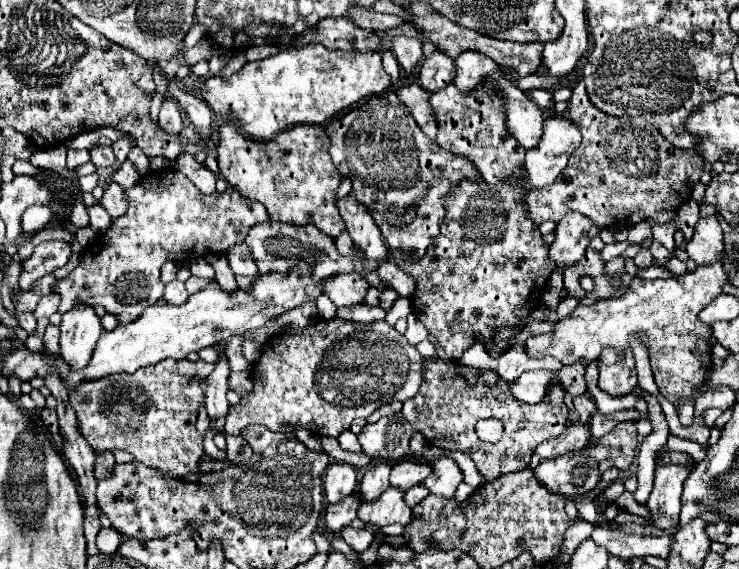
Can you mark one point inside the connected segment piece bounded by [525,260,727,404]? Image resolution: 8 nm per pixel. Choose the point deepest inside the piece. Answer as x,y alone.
667,311

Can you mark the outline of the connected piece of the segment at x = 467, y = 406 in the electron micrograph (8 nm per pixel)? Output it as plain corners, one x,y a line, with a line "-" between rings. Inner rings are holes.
425,358
423,384
417,396
403,402
401,412
411,426
427,438
427,444
469,454
483,474
483,456
531,456
537,444
557,438
567,428
567,406
563,394
565,390
561,382
551,380
549,392
539,404
525,404
511,396
509,382
501,380
495,372
467,368
457,362
431,362
-
489,416
499,418
505,426
503,438
497,444
481,442
475,434
477,420

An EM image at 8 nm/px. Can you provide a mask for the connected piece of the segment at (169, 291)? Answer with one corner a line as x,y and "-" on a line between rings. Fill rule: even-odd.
173,280
171,284
167,284
167,286
165,286
165,300
167,300
169,304
179,306
179,304
185,304
185,302
187,302
187,298
189,298
189,294
187,294
187,290
185,290
185,284
183,284
183,282

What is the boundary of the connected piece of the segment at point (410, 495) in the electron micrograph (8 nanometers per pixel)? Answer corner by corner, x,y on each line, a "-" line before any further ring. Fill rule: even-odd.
419,484
419,486
413,486
409,492
405,492
405,502
407,504
411,504
411,508
415,506
415,504
419,504
423,498
427,498
431,492
427,492
427,488
423,488
423,484

